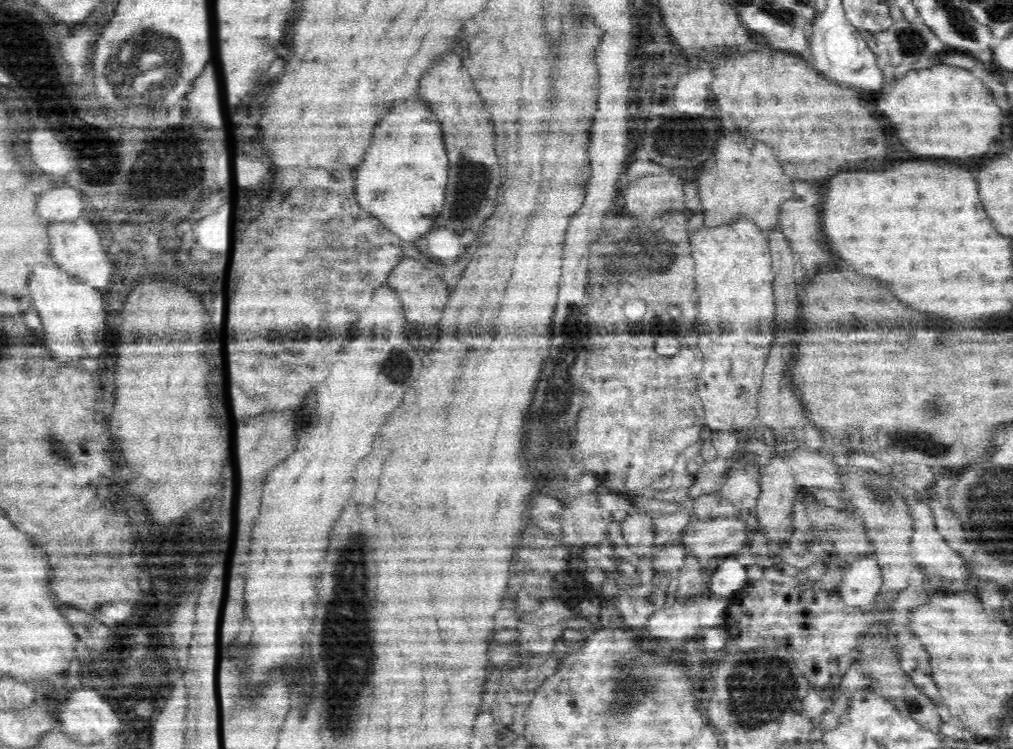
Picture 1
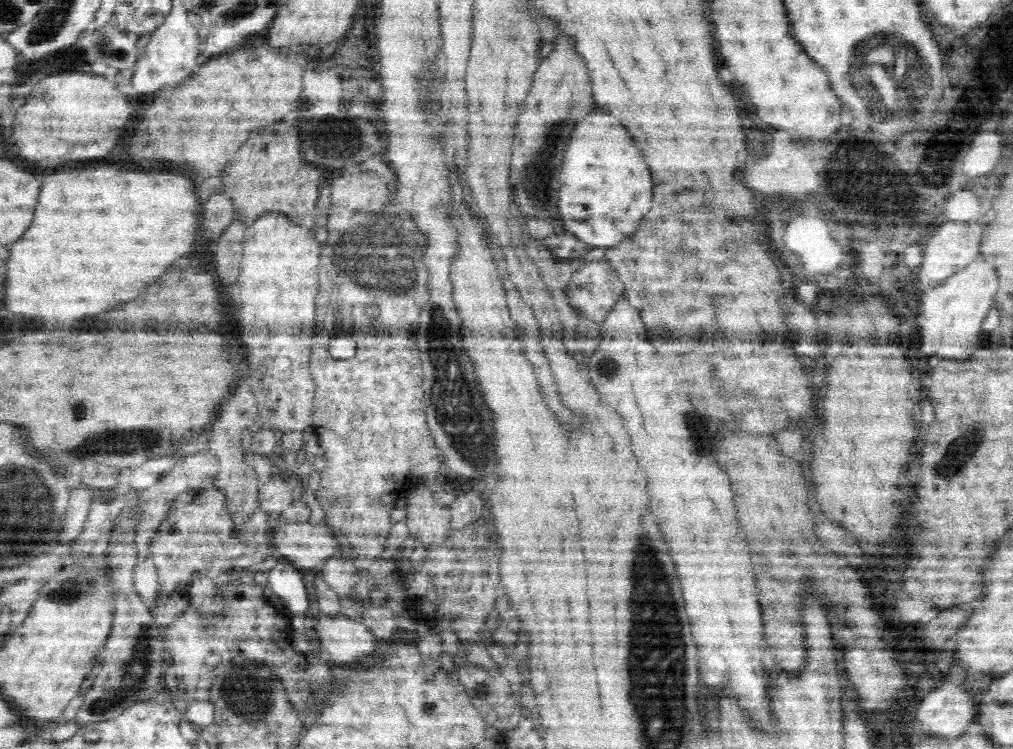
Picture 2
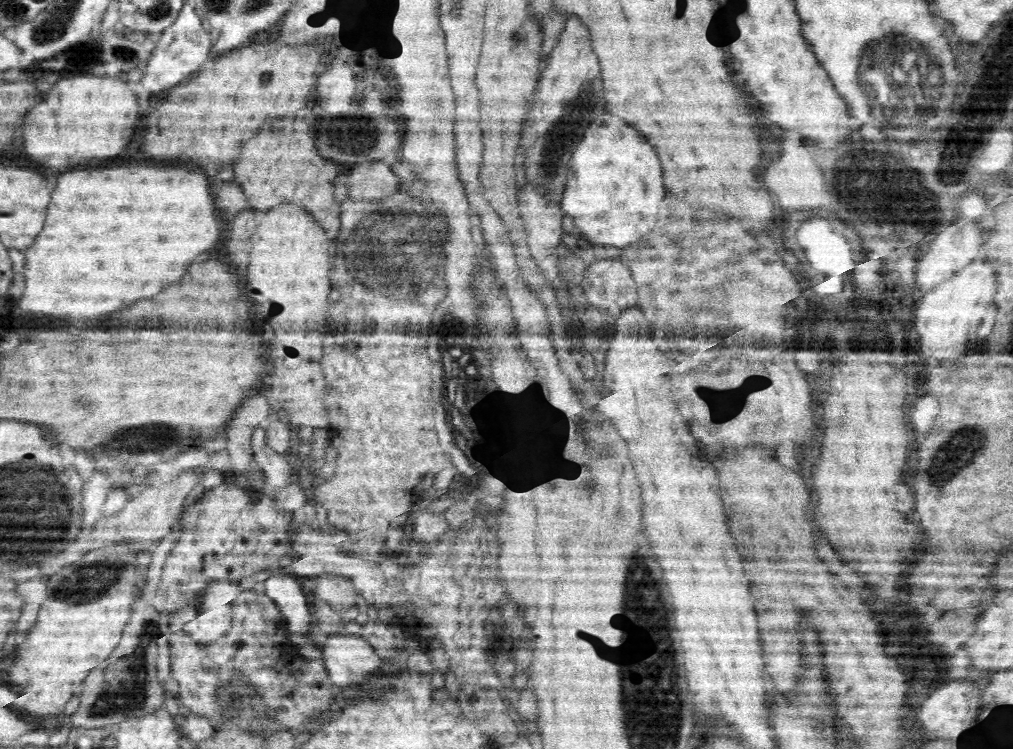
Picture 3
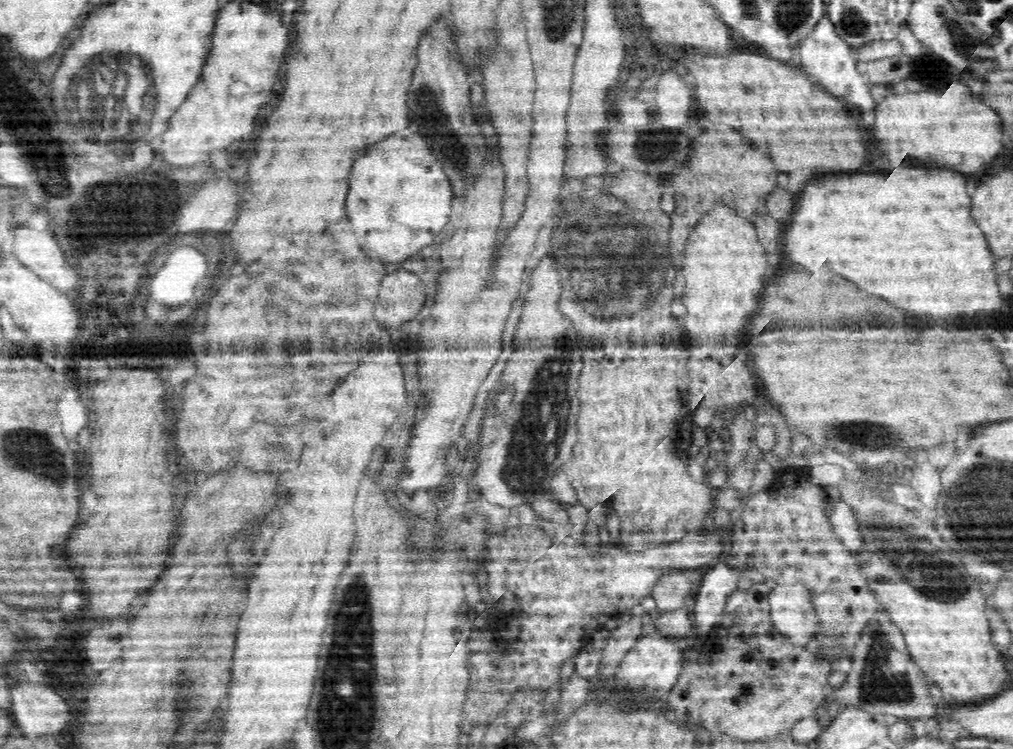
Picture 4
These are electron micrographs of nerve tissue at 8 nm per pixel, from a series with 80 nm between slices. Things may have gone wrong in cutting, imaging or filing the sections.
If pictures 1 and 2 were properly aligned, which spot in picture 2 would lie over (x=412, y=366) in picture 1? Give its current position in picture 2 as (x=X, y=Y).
(x=591, y=366)

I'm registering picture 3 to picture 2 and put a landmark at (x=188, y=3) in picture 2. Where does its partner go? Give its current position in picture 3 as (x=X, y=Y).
(x=196, y=0)

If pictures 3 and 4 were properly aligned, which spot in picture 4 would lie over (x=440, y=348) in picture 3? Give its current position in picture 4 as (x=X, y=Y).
(x=574, y=359)

